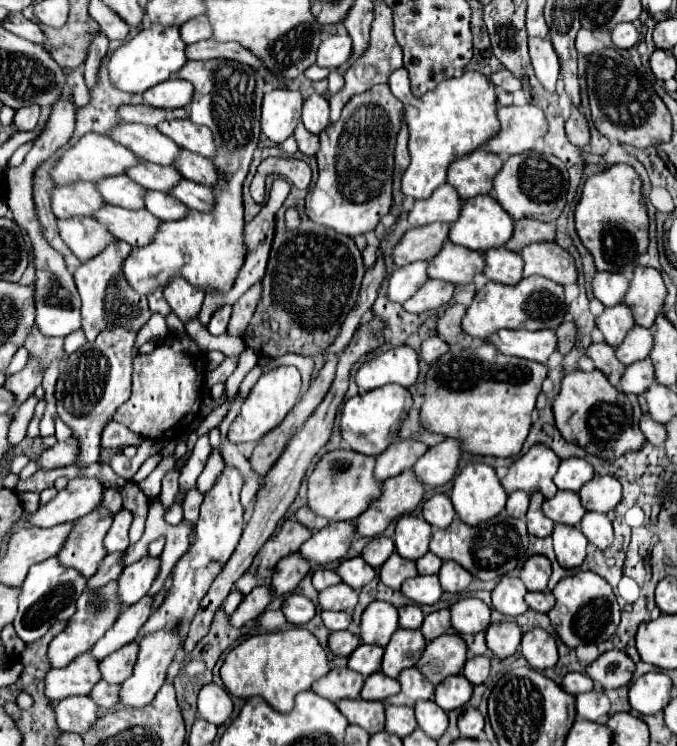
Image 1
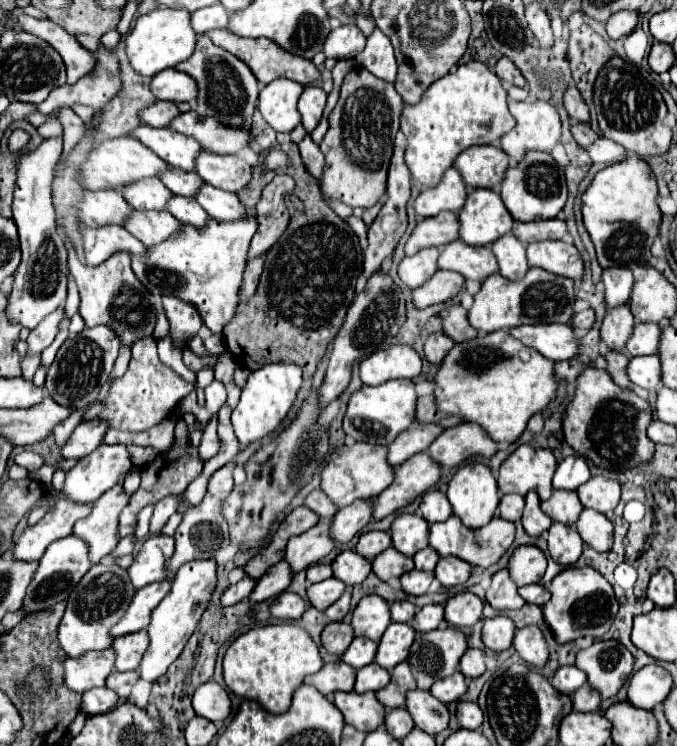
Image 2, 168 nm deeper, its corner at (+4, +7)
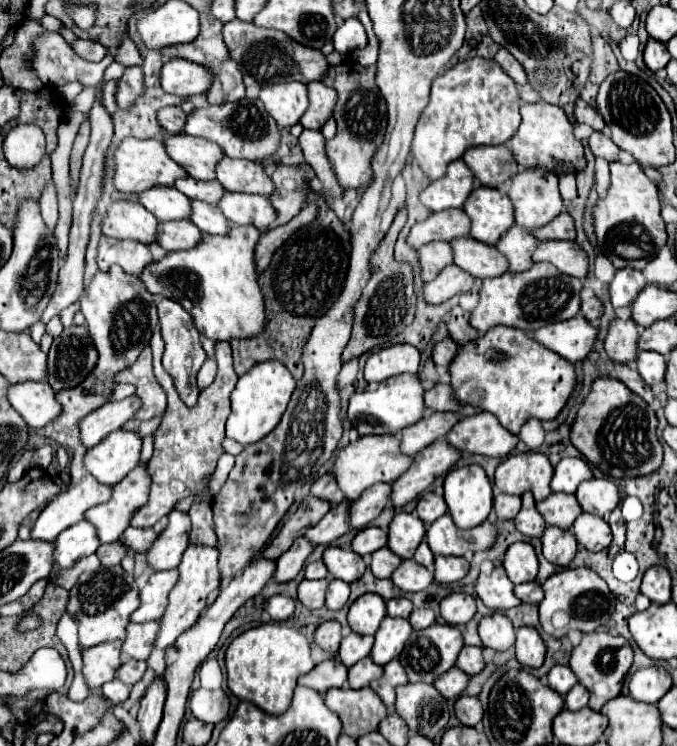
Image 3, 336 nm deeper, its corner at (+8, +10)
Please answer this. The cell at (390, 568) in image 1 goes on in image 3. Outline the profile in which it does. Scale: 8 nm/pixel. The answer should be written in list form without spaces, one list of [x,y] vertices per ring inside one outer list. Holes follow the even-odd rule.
[[[384,546],[372,554],[370,570],[376,578],[390,578],[390,574],[400,566],[400,562],[402,562],[402,558]]]

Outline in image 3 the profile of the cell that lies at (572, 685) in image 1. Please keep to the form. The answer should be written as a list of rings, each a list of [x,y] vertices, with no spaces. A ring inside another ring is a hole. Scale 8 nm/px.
[[[554,666],[548,674],[548,682],[550,682],[548,686],[552,690],[556,690],[560,696],[564,696],[578,680],[576,680],[574,672],[568,666]]]

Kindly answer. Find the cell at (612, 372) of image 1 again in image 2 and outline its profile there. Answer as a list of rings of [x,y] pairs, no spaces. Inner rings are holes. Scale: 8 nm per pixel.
[[[608,351],[604,355],[604,359],[606,359],[606,371],[614,379],[614,383],[630,389],[632,383],[628,381],[628,375],[626,375],[626,367],[628,367],[628,361],[630,361],[628,355],[624,351]]]

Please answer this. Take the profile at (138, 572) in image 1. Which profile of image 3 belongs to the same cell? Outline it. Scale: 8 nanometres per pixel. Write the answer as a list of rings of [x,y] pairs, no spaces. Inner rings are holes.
[[[172,510],[168,520],[170,520],[168,528],[160,534],[160,538],[154,542],[154,546],[148,552],[148,564],[154,570],[178,568],[180,558],[188,546],[188,530],[192,526],[188,514]]]

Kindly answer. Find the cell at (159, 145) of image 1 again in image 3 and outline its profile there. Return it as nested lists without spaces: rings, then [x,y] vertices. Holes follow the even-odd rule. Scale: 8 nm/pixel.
[[[176,134],[176,136],[164,136],[164,146],[168,154],[184,166],[184,170],[196,178],[196,180],[216,180],[216,166],[220,158],[224,158],[224,152],[216,142],[188,136],[188,134]]]

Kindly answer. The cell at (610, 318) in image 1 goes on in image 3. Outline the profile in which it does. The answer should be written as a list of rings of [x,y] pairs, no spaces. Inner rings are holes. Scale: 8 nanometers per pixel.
[[[612,320],[606,336],[606,352],[616,364],[630,364],[638,354],[638,328],[634,320]]]

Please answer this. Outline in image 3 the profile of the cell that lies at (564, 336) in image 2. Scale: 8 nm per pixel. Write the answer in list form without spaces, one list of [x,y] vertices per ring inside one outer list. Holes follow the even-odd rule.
[[[576,316],[564,322],[552,322],[534,332],[534,338],[542,346],[554,350],[570,362],[584,360],[592,352],[596,336],[598,328],[592,326],[584,316]]]

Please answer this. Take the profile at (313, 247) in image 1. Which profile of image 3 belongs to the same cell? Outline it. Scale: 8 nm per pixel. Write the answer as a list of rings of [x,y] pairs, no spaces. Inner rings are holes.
[[[310,194],[308,202],[318,202],[320,214],[318,218],[300,228],[290,240],[286,240],[280,250],[276,250],[270,268],[260,274],[260,288],[266,298],[266,312],[268,324],[260,336],[248,340],[230,340],[234,352],[234,370],[236,374],[246,374],[252,366],[278,360],[282,362],[296,380],[302,378],[304,368],[300,362],[302,346],[306,344],[316,318],[326,314],[332,306],[334,298],[342,290],[342,274],[346,278],[348,270],[348,254],[350,254],[350,234],[344,224],[332,214],[324,198]]]

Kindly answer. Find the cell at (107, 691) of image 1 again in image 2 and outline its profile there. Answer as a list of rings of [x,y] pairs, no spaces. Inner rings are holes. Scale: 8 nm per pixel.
[[[114,671],[108,681],[106,681],[106,687],[112,689],[120,701],[126,701],[130,697],[130,689],[134,687],[134,683],[138,681],[138,675],[136,671],[126,671],[126,673],[118,673]]]

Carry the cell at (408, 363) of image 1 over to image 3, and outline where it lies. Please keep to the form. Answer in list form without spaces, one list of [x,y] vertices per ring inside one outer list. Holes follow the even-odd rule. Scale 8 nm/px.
[[[396,344],[390,348],[382,348],[372,354],[364,366],[366,382],[382,382],[390,376],[398,376],[404,372],[418,374],[420,370],[420,352],[408,344]]]

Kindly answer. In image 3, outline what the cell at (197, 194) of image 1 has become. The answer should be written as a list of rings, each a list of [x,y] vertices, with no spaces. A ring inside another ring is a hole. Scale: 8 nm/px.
[[[226,192],[220,200],[220,210],[234,224],[252,224],[260,232],[266,232],[276,220],[276,210],[270,206],[270,200],[256,194]]]

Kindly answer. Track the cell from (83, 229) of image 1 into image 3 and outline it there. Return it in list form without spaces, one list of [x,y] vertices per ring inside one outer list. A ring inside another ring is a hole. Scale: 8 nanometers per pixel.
[[[102,236],[98,248],[98,266],[100,270],[110,270],[110,266],[122,266],[130,276],[140,276],[142,270],[152,262],[148,246],[132,240],[116,240]]]

